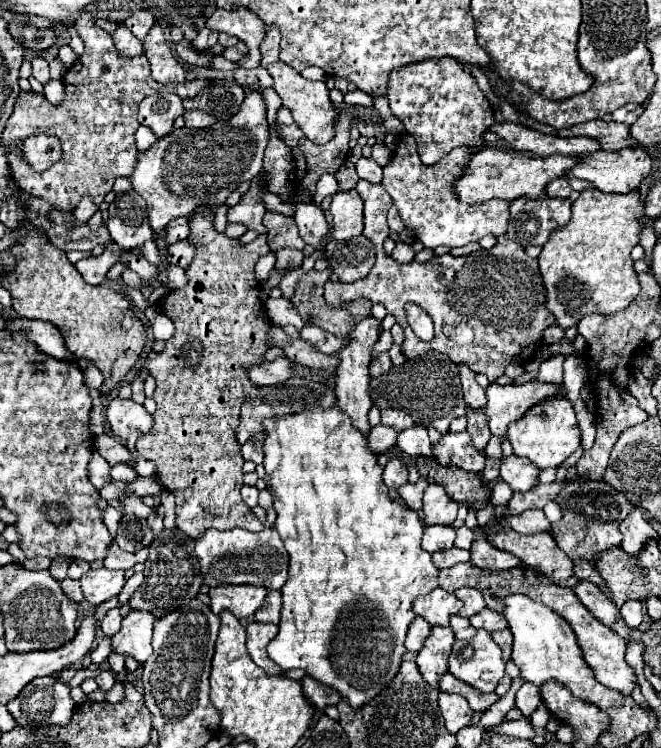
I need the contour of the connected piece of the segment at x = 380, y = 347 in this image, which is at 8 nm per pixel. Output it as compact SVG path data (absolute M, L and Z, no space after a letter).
M382 331L376 345L374 345L374 353L372 353L372 359L376 359L376 355L380 355L382 351L388 351L392 347L392 335L390 331Z

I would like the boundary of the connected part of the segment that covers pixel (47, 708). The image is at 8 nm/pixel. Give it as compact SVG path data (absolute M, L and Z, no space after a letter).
M48 677L48 685L30 681L30 685L26 685L26 689L22 689L6 707L18 727L68 725L74 715L70 687L54 677Z

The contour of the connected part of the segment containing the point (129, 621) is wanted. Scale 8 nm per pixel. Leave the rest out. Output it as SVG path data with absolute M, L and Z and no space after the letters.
M130 611L122 621L122 629L112 637L112 649L120 655L132 655L138 663L144 663L152 653L150 641L154 623L154 613Z

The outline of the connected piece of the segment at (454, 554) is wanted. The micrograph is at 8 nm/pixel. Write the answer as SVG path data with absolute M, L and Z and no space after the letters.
M452 547L448 551L438 551L438 553L432 553L432 559L434 559L434 565L438 569L444 569L444 567L452 567L456 563L466 563L472 559L472 553L466 551L466 549L458 549L458 547Z

